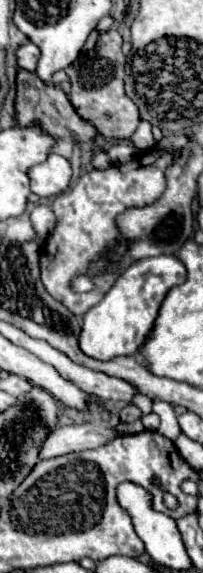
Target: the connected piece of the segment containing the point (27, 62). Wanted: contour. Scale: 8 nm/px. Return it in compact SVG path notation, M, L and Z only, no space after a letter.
M30 40L24 42L24 44L18 46L18 50L16 50L18 66L24 68L24 70L34 72L34 70L36 70L36 62L38 62L38 54L40 54L40 50L38 50Z

